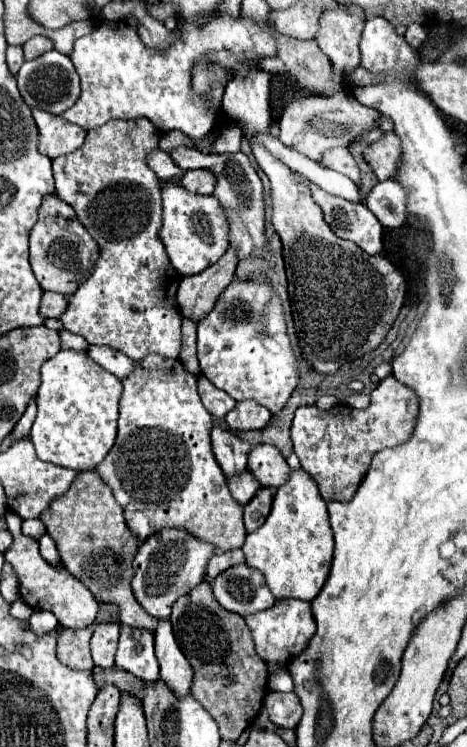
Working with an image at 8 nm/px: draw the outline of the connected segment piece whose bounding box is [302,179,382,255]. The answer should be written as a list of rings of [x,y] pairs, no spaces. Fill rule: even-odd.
[[[308,179],[302,181],[310,189],[312,199],[322,207],[326,223],[338,237],[354,241],[368,255],[378,255],[382,251],[382,225],[370,209],[366,209],[362,203],[352,203],[330,195]]]

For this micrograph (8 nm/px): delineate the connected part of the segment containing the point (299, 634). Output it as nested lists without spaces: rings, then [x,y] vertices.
[[[280,599],[270,609],[248,615],[246,625],[252,633],[256,655],[260,655],[260,659],[268,667],[272,667],[276,663],[288,665],[296,655],[300,655],[300,651],[304,651],[308,647],[312,635],[316,633],[316,623],[314,623],[314,615],[310,611],[310,603],[300,601],[300,599]]]

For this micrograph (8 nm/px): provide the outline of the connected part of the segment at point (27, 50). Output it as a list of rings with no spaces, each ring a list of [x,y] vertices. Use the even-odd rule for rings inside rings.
[[[38,35],[38,37],[32,37],[30,41],[24,43],[24,57],[26,59],[36,59],[36,57],[44,55],[50,49],[54,49],[54,43],[48,37]]]

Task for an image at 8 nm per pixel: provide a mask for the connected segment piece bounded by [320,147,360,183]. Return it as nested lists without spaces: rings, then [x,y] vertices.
[[[338,147],[338,149],[330,149],[326,153],[322,153],[322,159],[320,163],[328,169],[336,169],[344,175],[348,175],[354,183],[360,181],[360,175],[358,175],[358,167],[354,163],[354,159],[348,155],[346,147]]]

